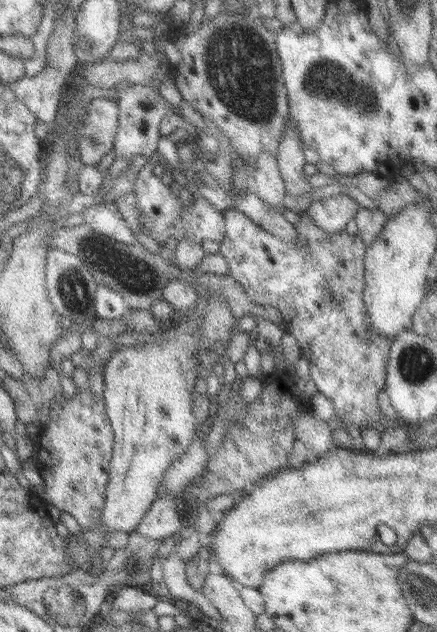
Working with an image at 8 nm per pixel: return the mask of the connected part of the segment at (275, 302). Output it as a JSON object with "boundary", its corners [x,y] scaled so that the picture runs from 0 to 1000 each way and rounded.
{"boundary":[[[522,328],[508,335],[513,370],[499,400],[515,410],[522,435],[556,456],[574,481],[625,486],[645,498],[648,524],[680,540],[693,565],[703,568],[709,601],[725,622],[744,625],[760,639],[767,660],[780,660],[817,672],[826,680],[847,666],[872,665],[863,642],[863,622],[879,611],[879,581],[888,563],[890,533],[870,533],[847,524],[838,489],[828,475],[833,456],[831,403],[838,388],[817,375],[789,367],[744,369],[714,354],[696,334],[680,334],[670,354],[686,388],[657,391],[629,373],[602,366],[558,337]]]}

